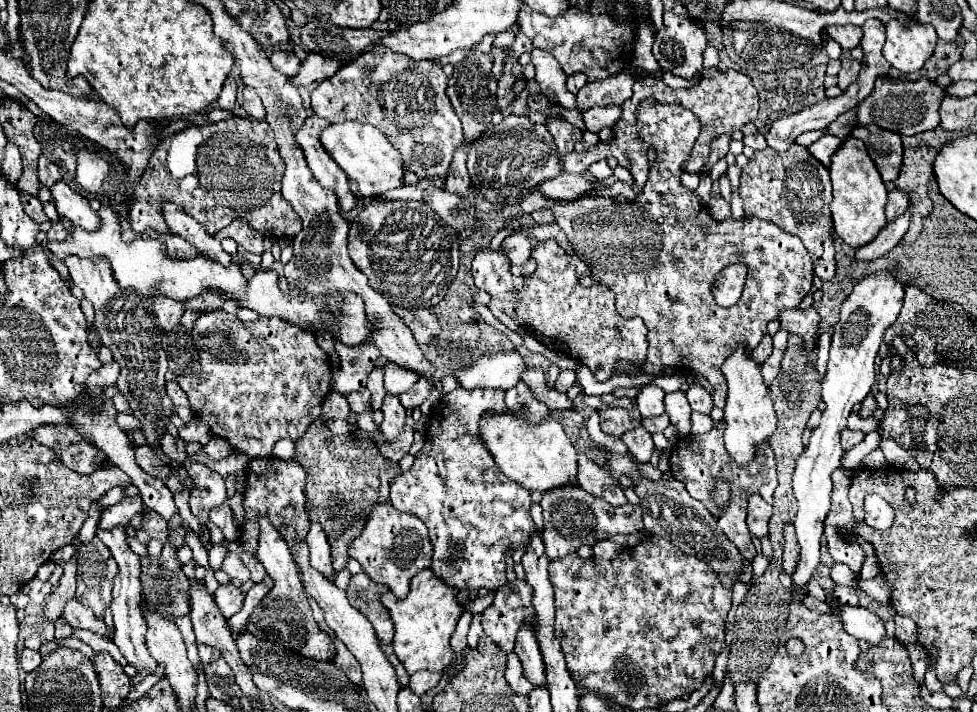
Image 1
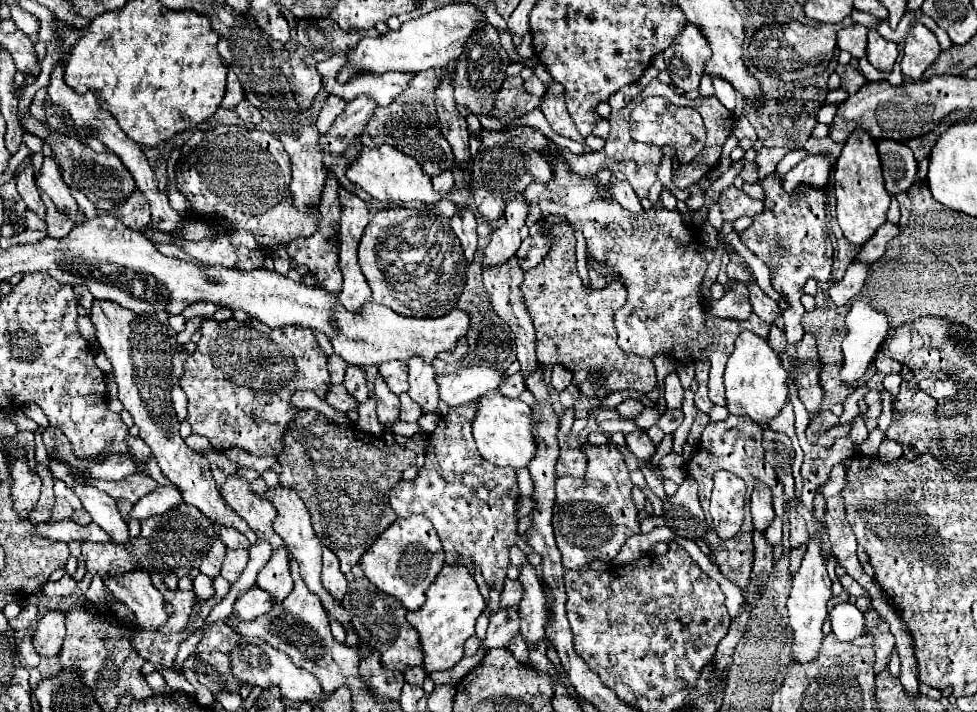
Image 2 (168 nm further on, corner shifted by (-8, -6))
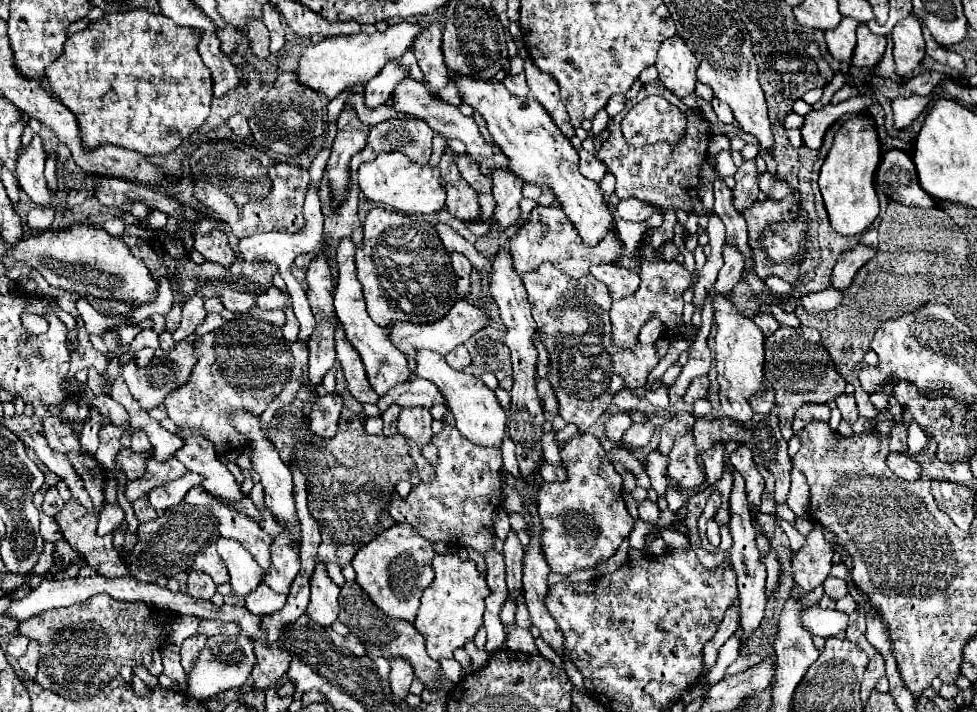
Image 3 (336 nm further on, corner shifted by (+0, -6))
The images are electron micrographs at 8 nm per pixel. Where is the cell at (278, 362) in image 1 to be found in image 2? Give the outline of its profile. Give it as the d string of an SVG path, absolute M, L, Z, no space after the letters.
M227 319L221 323L203 321L201 339L197 341L195 353L185 361L183 369L185 371L179 385L187 395L187 423L191 425L191 431L205 435L219 451L241 447L257 457L279 453L283 445L281 435L295 415L295 409L289 405L291 393L297 389L313 389L319 397L323 397L331 385L327 373L327 355L321 351L313 331L291 325L271 329L259 319Z

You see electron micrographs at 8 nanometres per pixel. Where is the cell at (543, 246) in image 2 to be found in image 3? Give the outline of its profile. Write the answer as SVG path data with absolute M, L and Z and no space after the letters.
M553 203L553 207L535 207L529 215L529 221L519 227L519 231L509 239L509 243L511 243L509 251L513 257L513 269L517 271L517 275L535 271L543 261L549 261L561 273L565 273L573 279L581 279L581 277L589 275L591 265L611 263L621 255L621 241L615 235L607 235L597 247L583 245L573 223L561 211L559 203Z

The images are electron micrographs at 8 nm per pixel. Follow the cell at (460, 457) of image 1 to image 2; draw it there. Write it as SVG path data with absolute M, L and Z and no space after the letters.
M465 403L461 407L451 407L445 417L441 417L437 429L427 437L425 443L425 465L419 469L417 477L413 481L401 481L393 487L389 495L389 503L393 511L405 519L413 513L425 515L435 531L441 537L447 563L455 563L455 559L461 555L477 565L481 565L483 577L487 585L495 591L501 591L503 581L507 577L507 565L509 565L509 547L515 545L517 539L517 479L513 467L497 467L483 457L479 457L479 451L473 443L471 435L471 423L473 423L473 411L477 409L475 403Z

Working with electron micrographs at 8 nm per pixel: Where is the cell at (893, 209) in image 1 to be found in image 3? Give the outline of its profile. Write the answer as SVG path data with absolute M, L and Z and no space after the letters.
M855 245L851 251L845 251L839 255L837 265L833 267L833 277L831 283L837 289L847 289L855 277L855 273L875 257L877 247L867 247L867 245Z

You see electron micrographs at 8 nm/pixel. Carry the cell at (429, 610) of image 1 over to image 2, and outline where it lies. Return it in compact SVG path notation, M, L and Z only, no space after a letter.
M443 565L437 579L427 589L427 601L419 611L409 611L409 623L417 629L421 637L421 647L425 651L425 671L445 671L451 669L463 657L465 641L475 635L475 621L485 611L485 599L477 589L477 583L465 565Z

